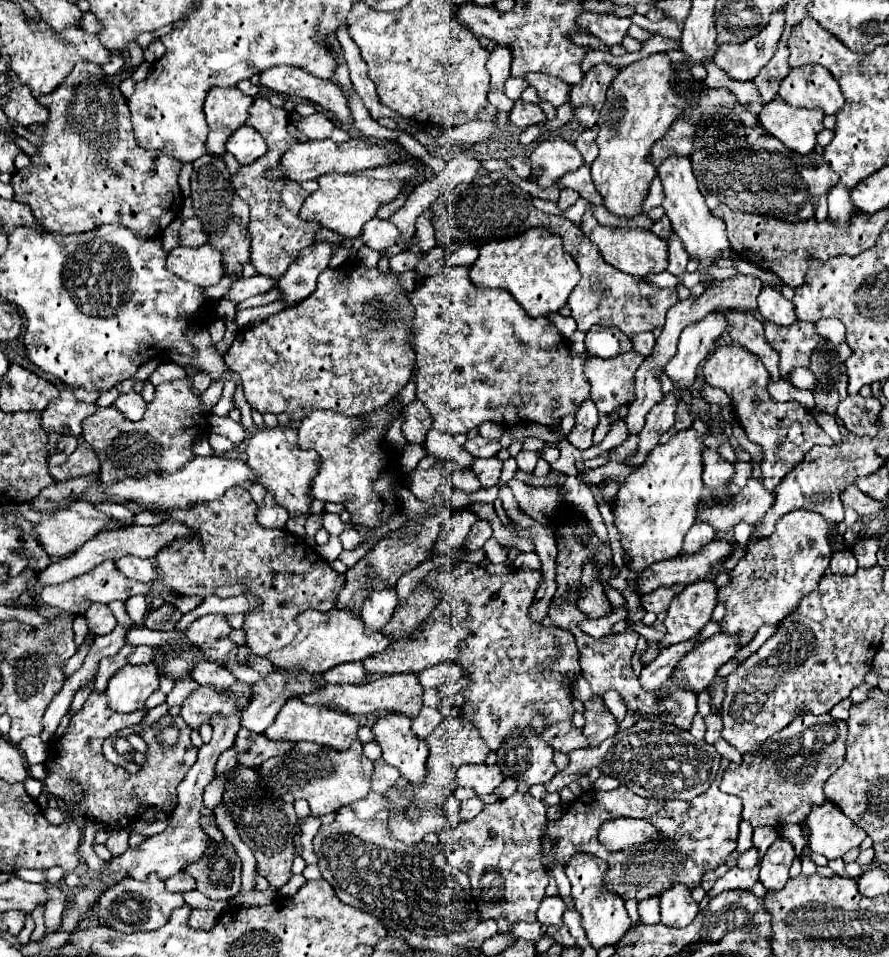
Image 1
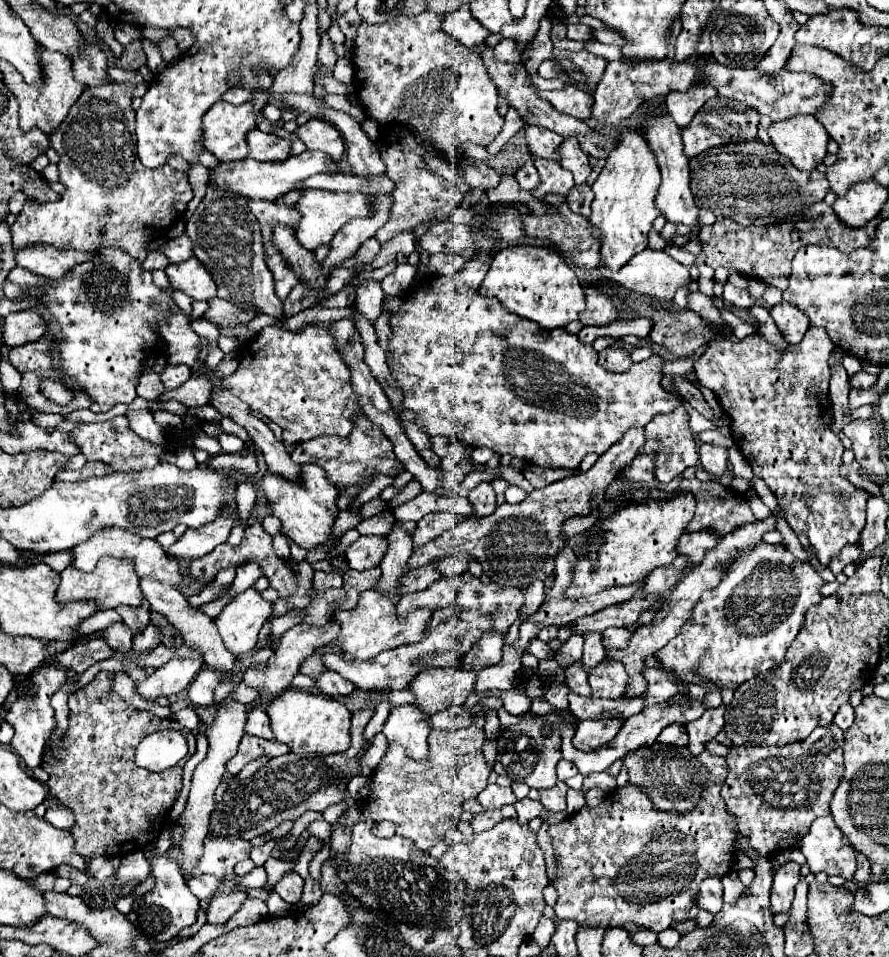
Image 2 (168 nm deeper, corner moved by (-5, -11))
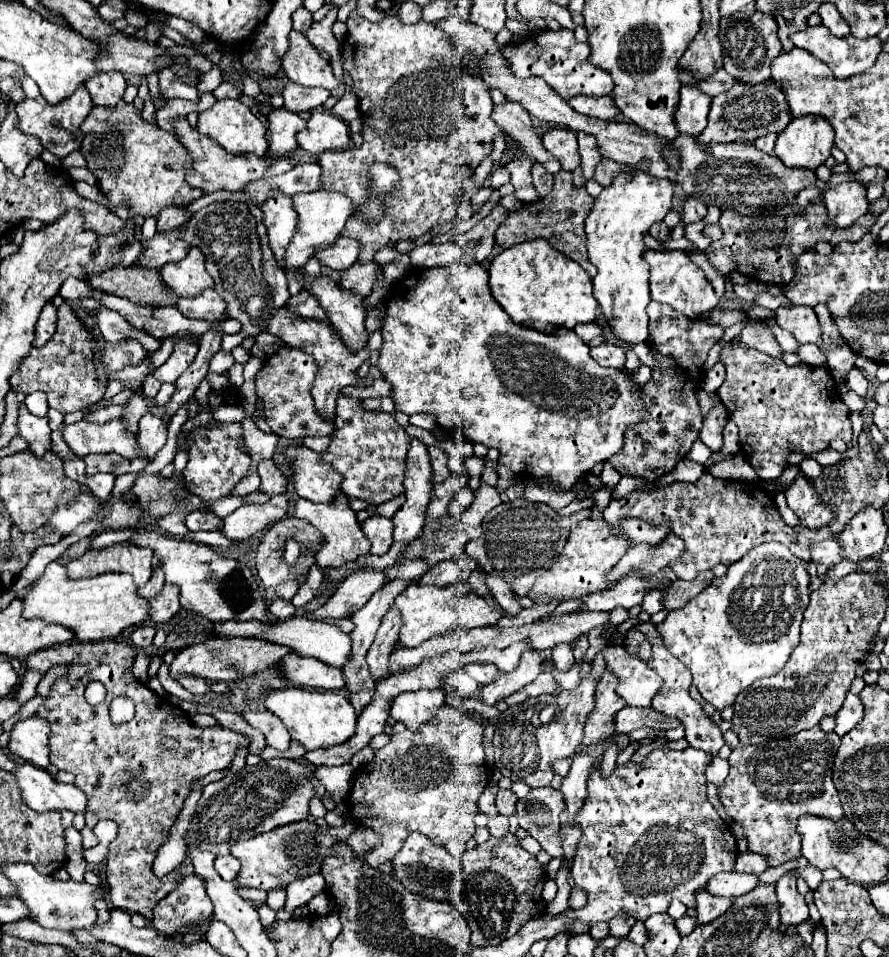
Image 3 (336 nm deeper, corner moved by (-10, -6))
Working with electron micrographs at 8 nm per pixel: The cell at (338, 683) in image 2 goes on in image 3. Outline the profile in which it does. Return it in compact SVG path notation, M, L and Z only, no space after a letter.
M290 652L282 658L280 664L284 676L296 686L320 690L342 690L346 686L342 670L336 670L334 666L328 666L310 656L298 656L296 652Z

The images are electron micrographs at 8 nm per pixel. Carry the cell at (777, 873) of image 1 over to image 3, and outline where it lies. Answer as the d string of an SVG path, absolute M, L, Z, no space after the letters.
M790 870L786 872L778 882L776 882L776 898L780 904L780 922L798 926L808 918L808 906L802 898L802 894L796 890L796 872Z

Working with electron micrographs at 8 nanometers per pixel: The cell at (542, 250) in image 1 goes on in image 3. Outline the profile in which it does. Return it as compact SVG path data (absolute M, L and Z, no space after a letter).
M532 240L502 250L490 264L490 290L506 314L524 326L536 330L554 330L558 326L574 328L576 324L594 322L598 302L592 296L588 272L574 260L558 252L548 240Z

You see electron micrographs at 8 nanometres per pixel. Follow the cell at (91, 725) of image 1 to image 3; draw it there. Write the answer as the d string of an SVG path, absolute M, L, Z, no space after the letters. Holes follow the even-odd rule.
M72 640L70 644L52 646L48 650L40 650L36 654L30 654L26 660L26 666L36 668L42 674L46 674L46 670L50 666L56 666L56 664L68 666L68 674L54 682L46 704L40 706L40 710L36 712L48 720L50 730L52 730L50 738L48 738L50 764L54 764L58 770L72 772L76 776L74 786L78 790L82 790L88 798L86 826L82 828L82 848L92 848L98 844L98 838L94 834L96 822L114 820L118 824L118 836L108 846L108 850L110 850L108 862L106 862L106 882L110 886L108 896L110 896L110 902L114 908L136 912L136 914L142 914L144 918L150 920L156 902L160 902L160 898L164 898L164 894L168 894L168 890L172 890L172 886L176 886L178 874L180 872L192 874L192 866L188 866L188 858L182 862L180 868L176 868L172 874L168 874L164 878L156 878L152 872L152 862L154 862L156 850L166 840L172 824L176 822L176 818L184 806L184 800L188 796L188 786L194 780L198 780L198 778L202 778L214 770L226 770L232 764L232 760L240 748L246 748L246 750L250 748L252 738L246 734L240 734L240 732L220 728L220 726L196 728L192 724L190 716L180 706L174 706L168 700L160 698L144 682L134 678L134 674L132 674L134 654L136 654L134 648L124 646L120 642L114 642L114 640L102 640L102 642ZM92 680L102 682L106 686L106 692L108 692L104 702L100 702L98 706L90 706L84 700L84 688ZM116 696L130 696L136 704L136 716L130 722L118 724L118 726L108 716L108 706ZM162 734L164 736L176 736L180 742L178 750L160 752L158 740Z

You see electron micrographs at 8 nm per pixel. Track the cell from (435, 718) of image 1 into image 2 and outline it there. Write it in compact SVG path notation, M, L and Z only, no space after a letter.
M451 705L431 717L431 727L433 729L461 729L469 727L473 723L474 715L470 710L465 710L463 705Z

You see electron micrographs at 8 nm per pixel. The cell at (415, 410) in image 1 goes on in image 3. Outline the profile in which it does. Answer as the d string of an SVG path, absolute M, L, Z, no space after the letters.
M428 446L428 454L430 454L430 464L432 464L432 474L434 474L434 482L442 482L450 476L448 470L448 454L444 450L440 450L438 446Z

